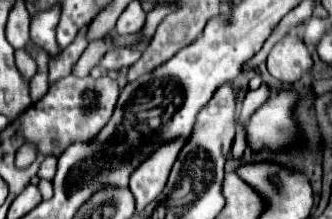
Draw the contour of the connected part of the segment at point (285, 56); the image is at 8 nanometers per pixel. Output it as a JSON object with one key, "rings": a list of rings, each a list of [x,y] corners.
{"rings":[[[286,35],[268,55],[268,73],[284,83],[294,83],[310,67],[312,55],[298,35]]]}

